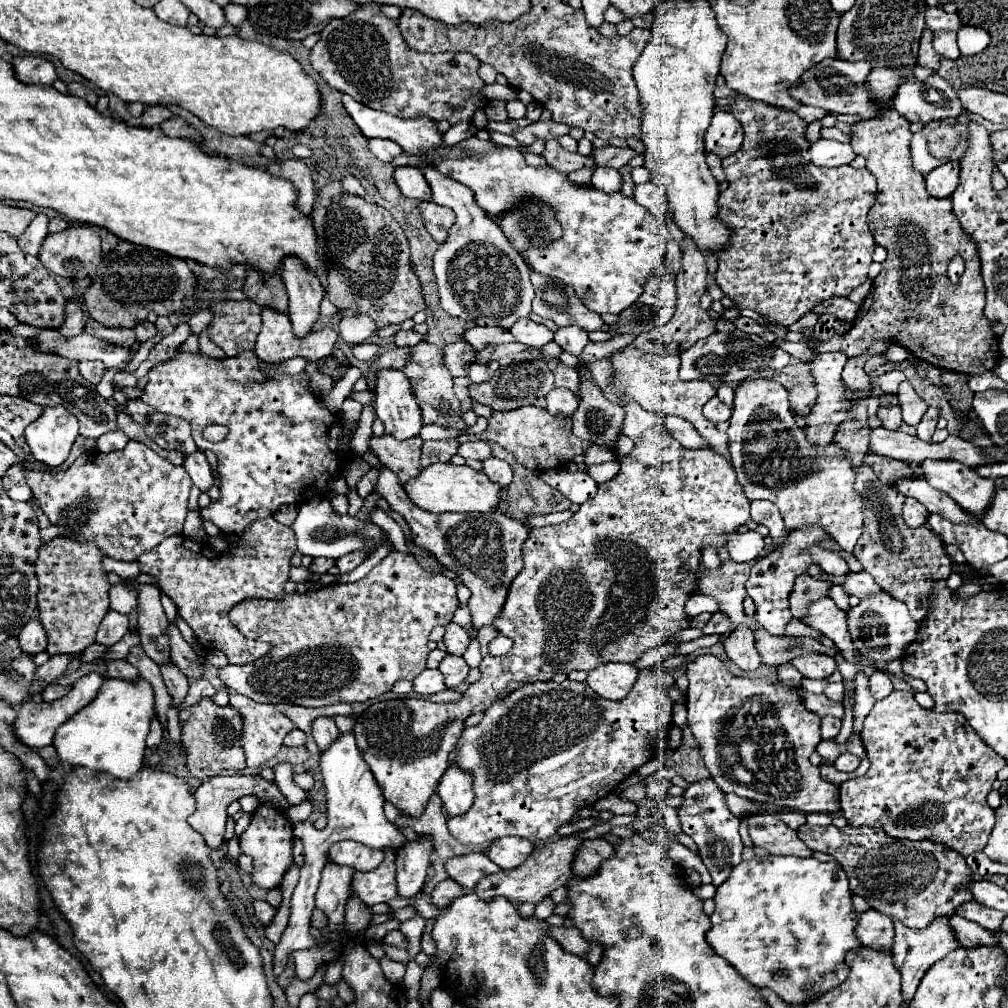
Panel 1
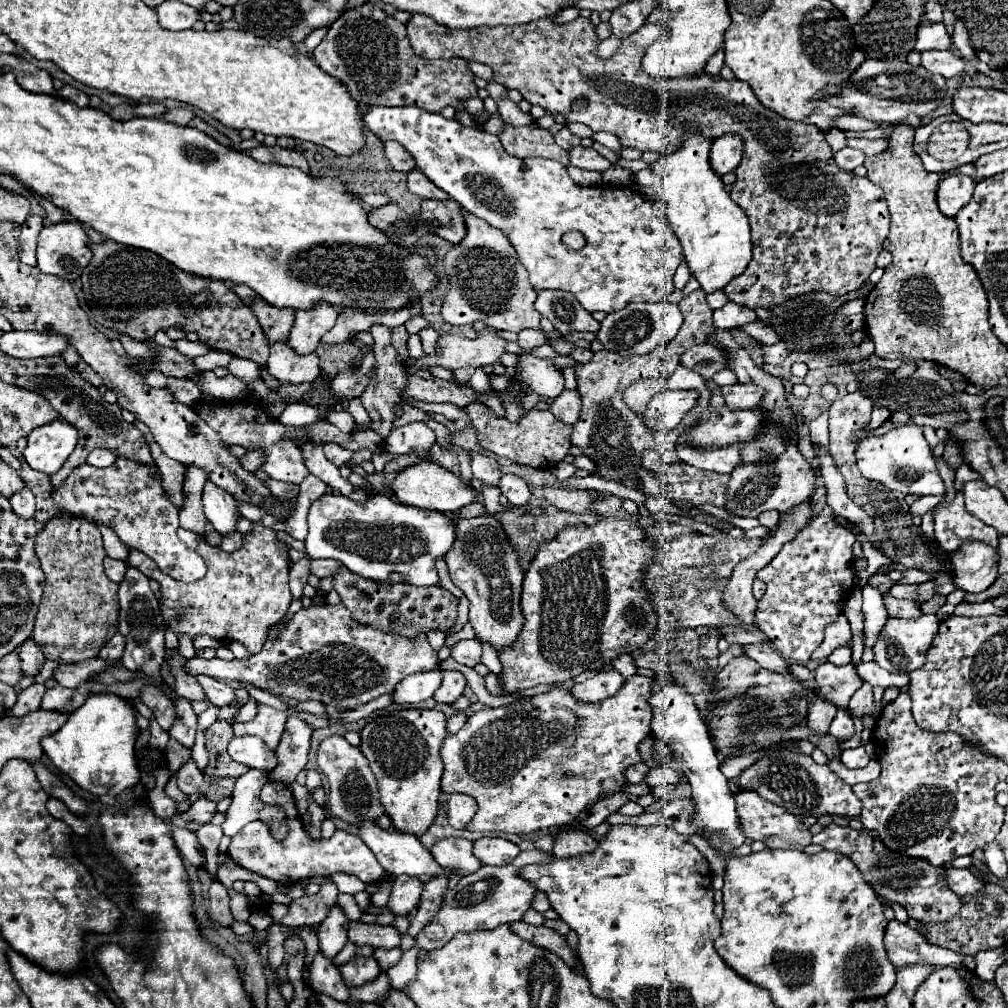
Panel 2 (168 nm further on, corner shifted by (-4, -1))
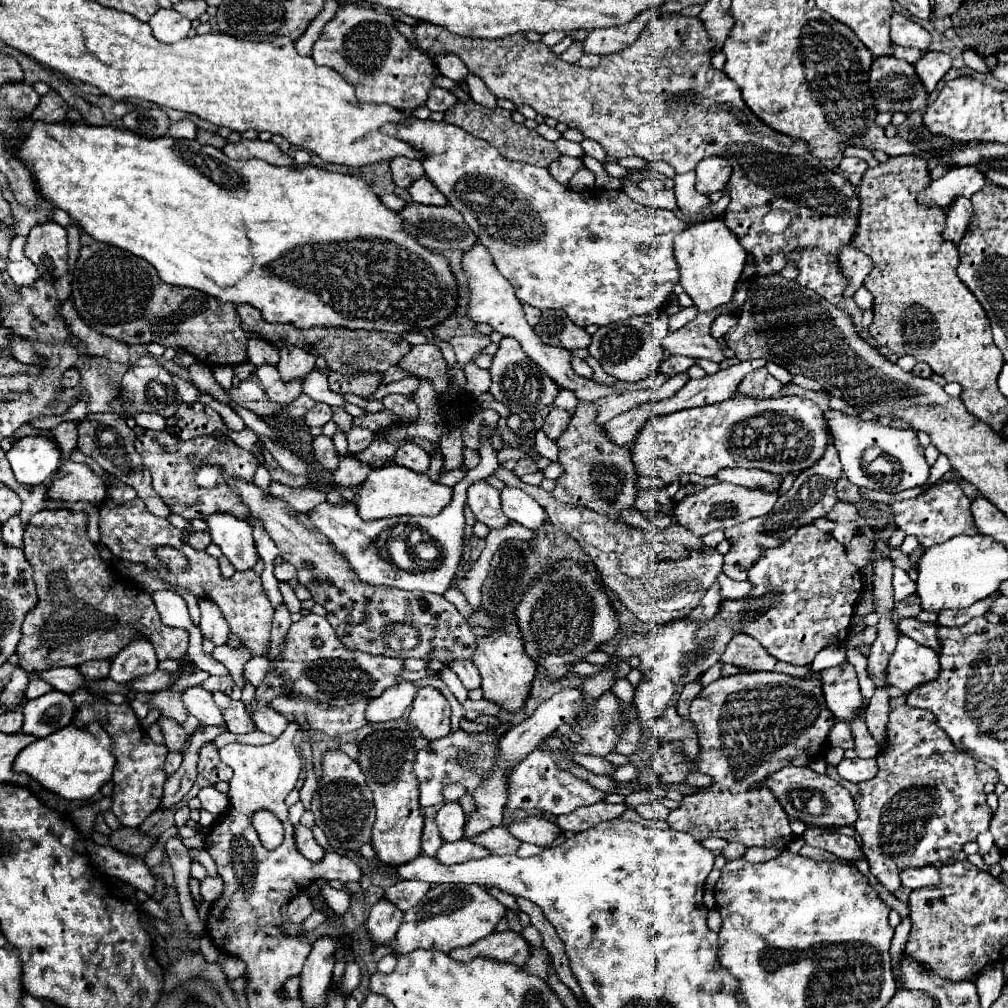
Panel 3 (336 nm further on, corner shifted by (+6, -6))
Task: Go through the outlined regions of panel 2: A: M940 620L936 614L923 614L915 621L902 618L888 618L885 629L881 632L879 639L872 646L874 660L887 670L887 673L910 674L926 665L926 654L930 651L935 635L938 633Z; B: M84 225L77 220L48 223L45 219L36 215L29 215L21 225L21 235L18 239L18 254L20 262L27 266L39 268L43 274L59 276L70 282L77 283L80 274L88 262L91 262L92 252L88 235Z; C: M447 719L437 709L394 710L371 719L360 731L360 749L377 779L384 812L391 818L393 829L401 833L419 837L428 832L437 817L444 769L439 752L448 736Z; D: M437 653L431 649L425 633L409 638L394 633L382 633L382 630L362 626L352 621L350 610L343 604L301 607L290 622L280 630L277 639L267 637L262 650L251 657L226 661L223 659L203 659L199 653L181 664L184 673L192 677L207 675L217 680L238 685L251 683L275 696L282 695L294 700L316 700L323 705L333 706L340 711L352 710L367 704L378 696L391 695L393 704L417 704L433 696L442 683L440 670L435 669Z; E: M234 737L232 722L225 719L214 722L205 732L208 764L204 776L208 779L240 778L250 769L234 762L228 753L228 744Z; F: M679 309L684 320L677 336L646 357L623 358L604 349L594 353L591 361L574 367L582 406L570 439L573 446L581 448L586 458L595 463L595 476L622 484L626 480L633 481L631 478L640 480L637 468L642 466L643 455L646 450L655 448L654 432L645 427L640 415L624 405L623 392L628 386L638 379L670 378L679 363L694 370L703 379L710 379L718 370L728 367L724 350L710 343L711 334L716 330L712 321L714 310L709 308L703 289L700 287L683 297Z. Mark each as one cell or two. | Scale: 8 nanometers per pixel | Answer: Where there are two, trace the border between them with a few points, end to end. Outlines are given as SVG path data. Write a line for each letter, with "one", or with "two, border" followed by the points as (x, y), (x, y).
A: one
B: two, border (45, 222), (37, 236), (35, 246), (36, 267)
C: one
D: two, border (434, 669), (410, 673), (390, 694)
E: one
F: two, border (709, 343), (705, 342), (690, 347), (679, 357), (680, 362)

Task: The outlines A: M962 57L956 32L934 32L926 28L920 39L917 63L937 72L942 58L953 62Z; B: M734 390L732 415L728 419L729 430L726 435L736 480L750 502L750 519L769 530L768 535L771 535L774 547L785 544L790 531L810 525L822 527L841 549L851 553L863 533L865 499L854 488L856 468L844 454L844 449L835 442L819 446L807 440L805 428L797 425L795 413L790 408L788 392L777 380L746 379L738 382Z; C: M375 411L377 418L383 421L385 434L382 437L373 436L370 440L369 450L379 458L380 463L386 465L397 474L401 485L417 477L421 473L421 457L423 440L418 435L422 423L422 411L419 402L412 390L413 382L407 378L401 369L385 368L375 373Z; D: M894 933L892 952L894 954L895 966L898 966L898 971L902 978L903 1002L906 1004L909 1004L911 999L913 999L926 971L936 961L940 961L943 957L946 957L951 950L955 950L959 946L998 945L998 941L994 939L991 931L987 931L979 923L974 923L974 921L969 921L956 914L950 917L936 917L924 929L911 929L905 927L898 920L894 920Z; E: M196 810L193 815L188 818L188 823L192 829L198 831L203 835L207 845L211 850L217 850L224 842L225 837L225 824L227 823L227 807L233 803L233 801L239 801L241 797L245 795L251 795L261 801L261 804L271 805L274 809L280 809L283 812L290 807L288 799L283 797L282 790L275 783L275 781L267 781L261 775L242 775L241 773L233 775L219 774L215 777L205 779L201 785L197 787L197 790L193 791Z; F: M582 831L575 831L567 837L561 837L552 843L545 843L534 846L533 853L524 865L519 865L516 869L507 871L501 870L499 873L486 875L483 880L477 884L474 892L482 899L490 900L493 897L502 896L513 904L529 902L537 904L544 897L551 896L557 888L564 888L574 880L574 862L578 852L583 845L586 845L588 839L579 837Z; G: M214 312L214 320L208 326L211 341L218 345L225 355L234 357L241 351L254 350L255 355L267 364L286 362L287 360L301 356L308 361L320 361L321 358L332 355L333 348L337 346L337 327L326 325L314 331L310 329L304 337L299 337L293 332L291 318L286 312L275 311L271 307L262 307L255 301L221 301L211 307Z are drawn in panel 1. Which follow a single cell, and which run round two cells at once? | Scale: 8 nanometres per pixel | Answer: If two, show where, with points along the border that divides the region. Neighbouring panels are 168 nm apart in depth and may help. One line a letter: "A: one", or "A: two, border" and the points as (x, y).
A: two, border (934, 32), (931, 39), (932, 47), (941, 58)
B: two, border (750, 502), (754, 499), (770, 500), (775, 505), (784, 525), (790, 530)
C: two, border (385, 434), (389, 434), (399, 440), (417, 435)
D: two, border (949, 917), (949, 924), (955, 932), (955, 937), (960, 945)
E: one
F: one
G: two, border (262, 307), (260, 313), (261, 325), (255, 338), (254, 349)

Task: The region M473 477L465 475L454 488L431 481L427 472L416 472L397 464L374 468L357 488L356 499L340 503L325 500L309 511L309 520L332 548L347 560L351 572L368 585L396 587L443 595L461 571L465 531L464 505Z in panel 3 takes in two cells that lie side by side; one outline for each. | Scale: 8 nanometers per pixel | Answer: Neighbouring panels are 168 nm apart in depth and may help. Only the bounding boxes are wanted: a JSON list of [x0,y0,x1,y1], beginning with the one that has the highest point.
[[356,464,453,521],[308,474,473,595]]

